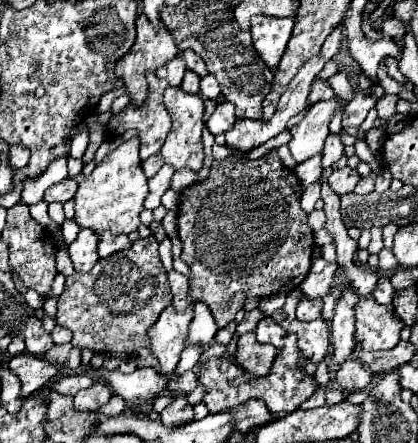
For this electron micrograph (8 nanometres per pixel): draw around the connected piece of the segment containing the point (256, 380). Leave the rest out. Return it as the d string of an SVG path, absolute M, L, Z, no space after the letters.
M265 317L263 321L257 323L255 335L257 335L259 343L271 343L271 345L275 345L275 349L277 349L277 361L275 361L275 365L273 365L267 377L255 377L250 373L246 373L236 363L225 357L211 358L199 371L199 383L203 383L205 389L207 389L205 405L207 405L207 409L211 413L227 411L227 409L231 409L237 403L243 403L247 399L263 399L267 403L267 409L271 413L285 415L285 413L295 411L315 391L317 385L315 385L313 377L307 375L303 369L297 367L299 349L295 345L295 335L293 333L281 329L271 317Z

